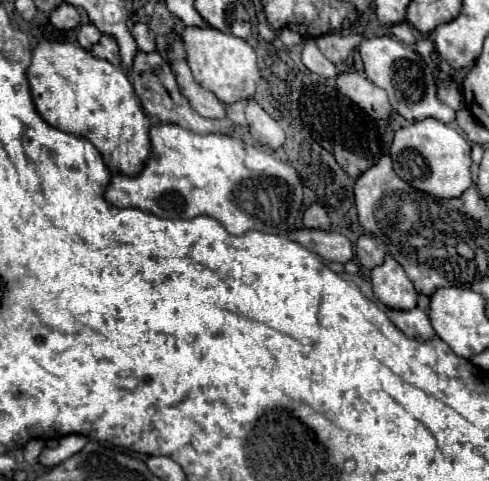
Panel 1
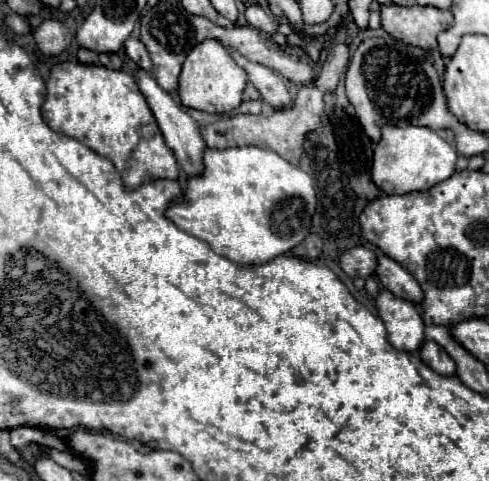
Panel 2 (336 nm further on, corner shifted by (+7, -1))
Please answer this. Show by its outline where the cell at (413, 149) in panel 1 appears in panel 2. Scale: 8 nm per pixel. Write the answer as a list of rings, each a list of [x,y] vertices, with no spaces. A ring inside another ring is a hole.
[[[386,126],[374,150],[372,180],[386,194],[404,196],[410,192],[426,192],[456,172],[456,158],[456,150],[426,126]]]

